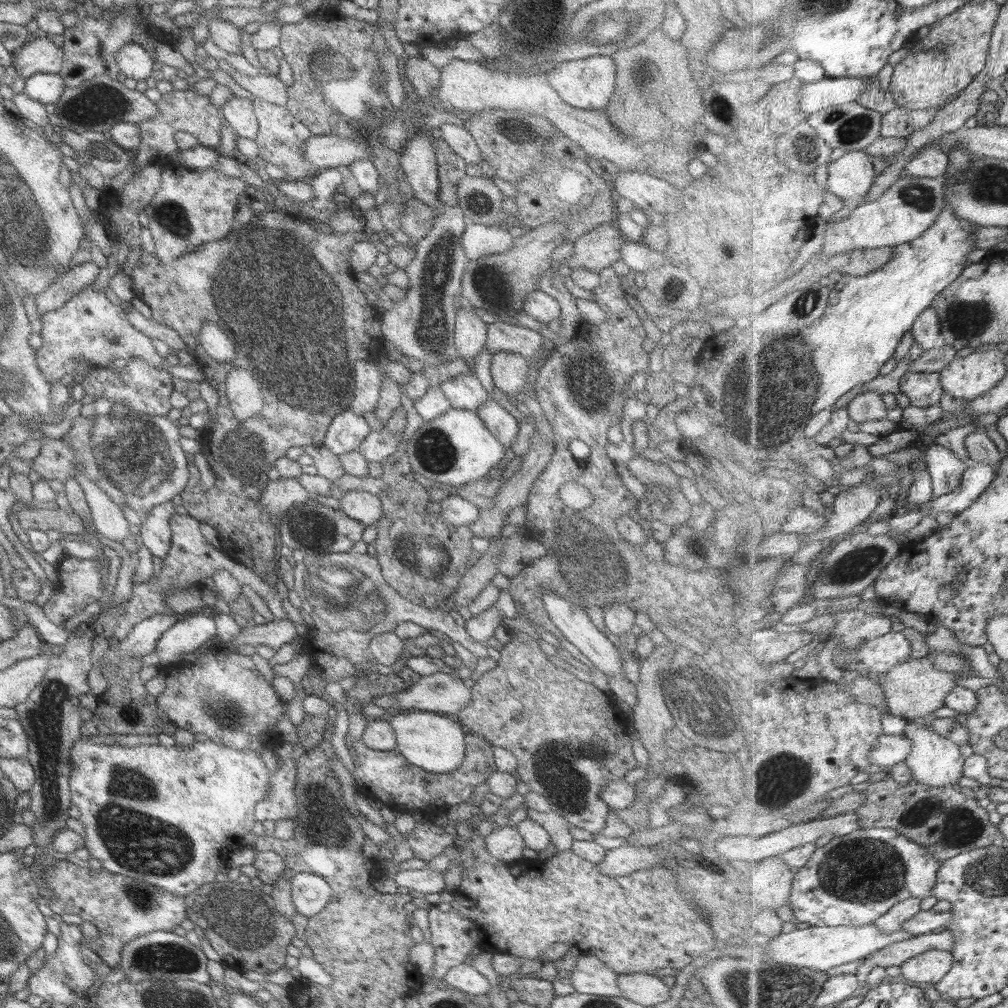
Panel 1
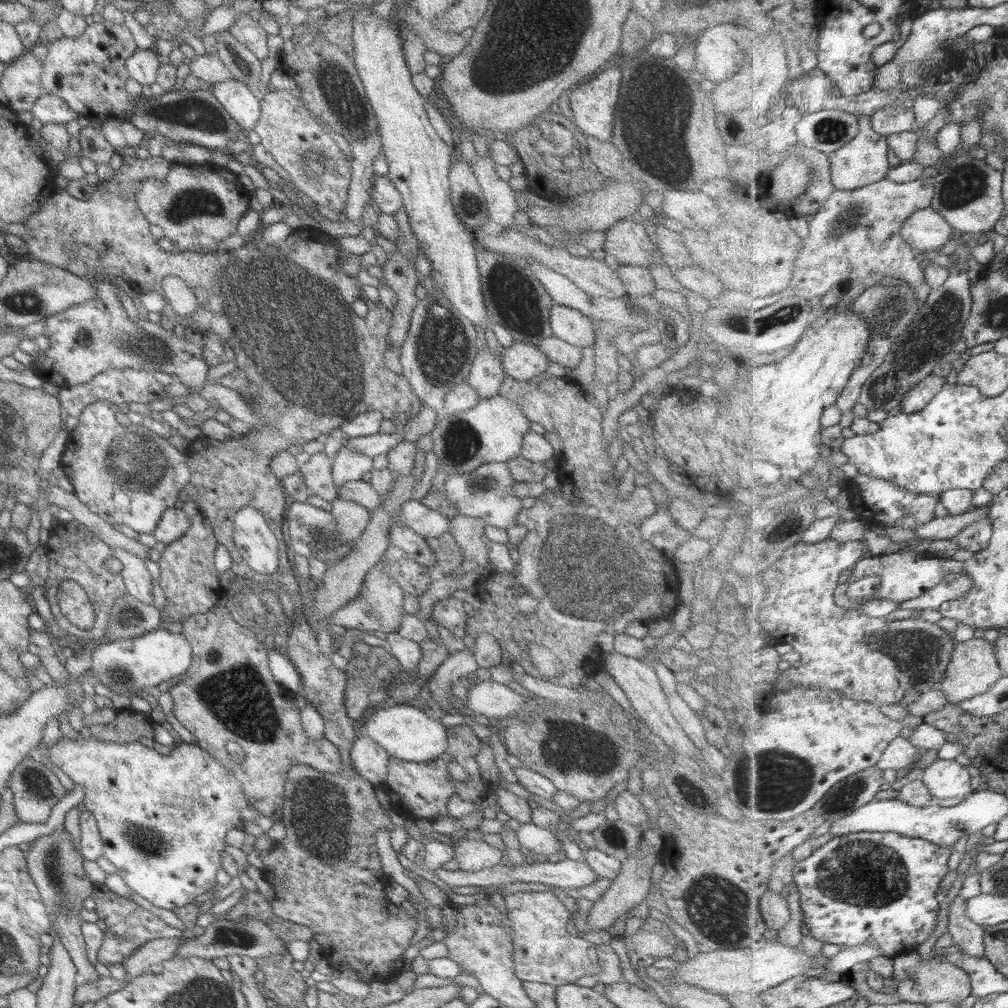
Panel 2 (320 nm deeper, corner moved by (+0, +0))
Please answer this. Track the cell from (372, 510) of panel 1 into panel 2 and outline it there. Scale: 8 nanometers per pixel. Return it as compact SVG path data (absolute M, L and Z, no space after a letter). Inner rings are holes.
M337 498L330 505L329 514L336 526L339 544L353 542L363 532L370 512L354 502Z

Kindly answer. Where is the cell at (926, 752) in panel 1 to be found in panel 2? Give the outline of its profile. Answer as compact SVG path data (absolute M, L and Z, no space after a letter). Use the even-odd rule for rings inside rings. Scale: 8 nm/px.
M937 758L923 770L920 777L936 800L966 799L973 793L973 776L965 767L953 760Z

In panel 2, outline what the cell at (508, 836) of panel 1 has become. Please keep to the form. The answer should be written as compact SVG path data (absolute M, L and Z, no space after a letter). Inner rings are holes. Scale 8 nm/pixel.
M521 823L514 831L520 849L524 853L546 856L557 854L561 857L562 848L550 828L543 829L530 823Z

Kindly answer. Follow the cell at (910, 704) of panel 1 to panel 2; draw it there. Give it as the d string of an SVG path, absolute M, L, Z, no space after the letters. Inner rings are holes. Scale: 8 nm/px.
M973 637L957 643L946 671L946 677L935 688L941 689L951 703L958 704L962 700L969 700L974 696L989 692L989 689L993 688L1005 675L996 655L995 642L987 642L983 637Z

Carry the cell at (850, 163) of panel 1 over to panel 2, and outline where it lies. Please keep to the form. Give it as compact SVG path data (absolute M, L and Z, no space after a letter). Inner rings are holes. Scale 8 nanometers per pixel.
M870 116L860 117L860 133L843 148L829 154L832 181L837 190L857 190L886 178L891 166L887 160L888 137L875 132Z

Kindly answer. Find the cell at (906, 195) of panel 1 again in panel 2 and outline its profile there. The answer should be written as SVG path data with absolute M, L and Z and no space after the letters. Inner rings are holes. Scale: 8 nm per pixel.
M932 206L911 215L901 229L902 236L914 249L931 255L945 248L958 233Z

